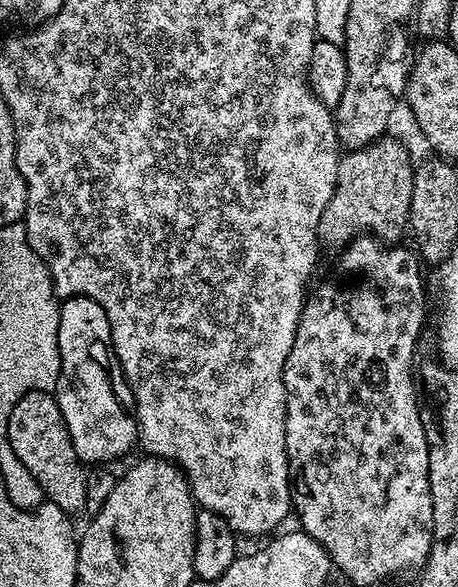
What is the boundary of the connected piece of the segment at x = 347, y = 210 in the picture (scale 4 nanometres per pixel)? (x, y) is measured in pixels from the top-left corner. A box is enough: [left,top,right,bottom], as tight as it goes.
[319,135,415,251]

